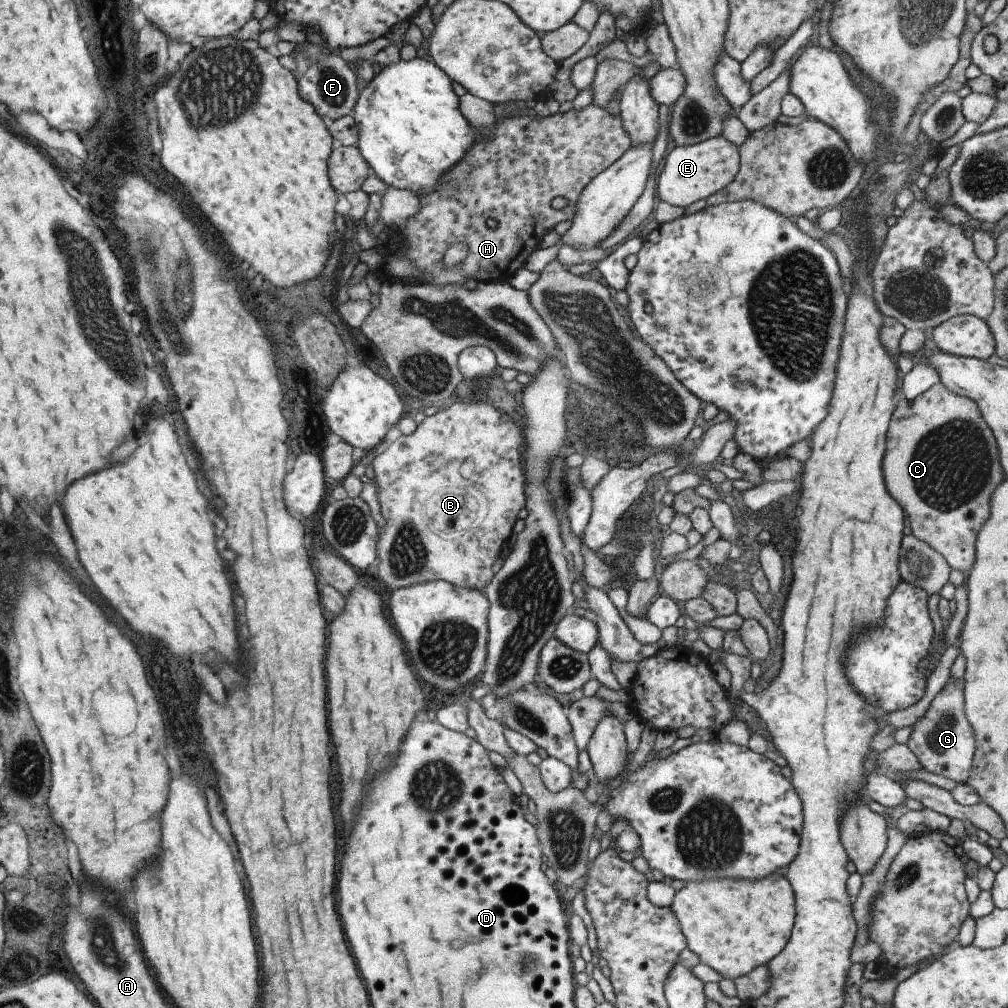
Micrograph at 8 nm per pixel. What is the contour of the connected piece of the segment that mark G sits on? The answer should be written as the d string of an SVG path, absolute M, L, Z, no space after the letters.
M948 678L923 716L912 724L906 745L913 751L923 770L958 783L965 783L972 769L976 748L972 728L963 710L961 688L963 680Z

